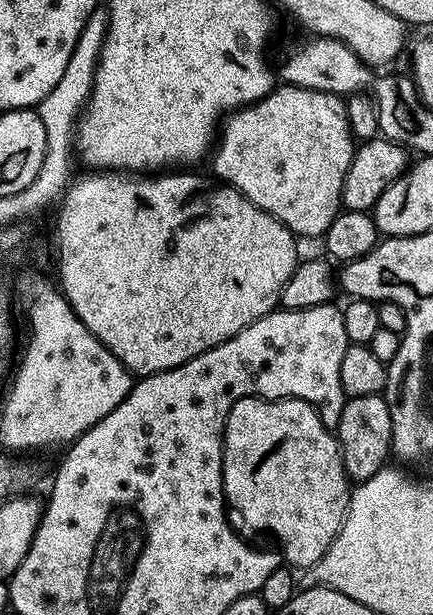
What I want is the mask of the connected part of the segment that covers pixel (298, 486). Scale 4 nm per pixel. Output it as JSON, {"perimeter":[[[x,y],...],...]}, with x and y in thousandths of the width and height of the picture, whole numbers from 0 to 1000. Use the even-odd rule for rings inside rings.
{"perimeter":[[[552,649],[524,673],[515,699],[515,808],[561,837],[617,837],[617,857],[644,875],[661,914],[674,924],[714,925],[751,906],[801,839],[806,780],[781,712],[700,649]]]}

